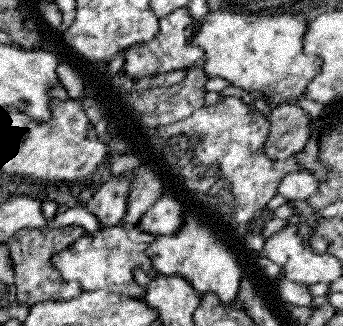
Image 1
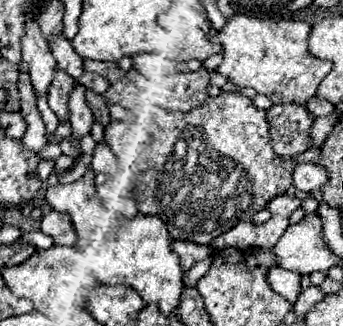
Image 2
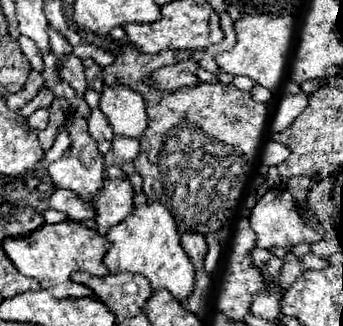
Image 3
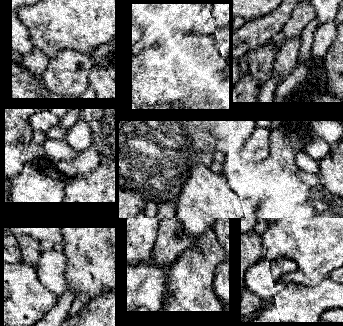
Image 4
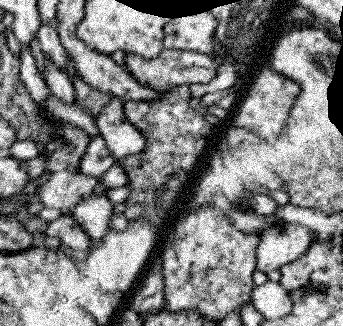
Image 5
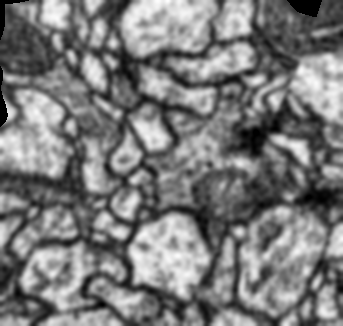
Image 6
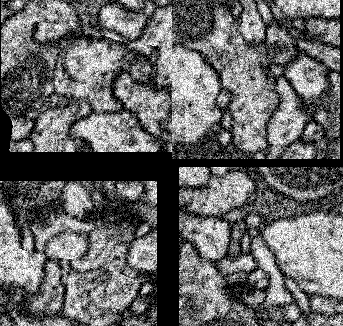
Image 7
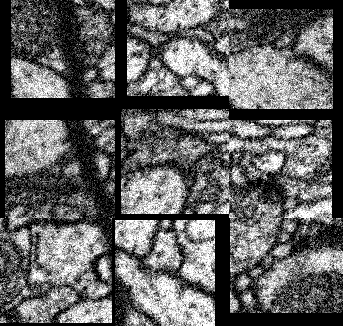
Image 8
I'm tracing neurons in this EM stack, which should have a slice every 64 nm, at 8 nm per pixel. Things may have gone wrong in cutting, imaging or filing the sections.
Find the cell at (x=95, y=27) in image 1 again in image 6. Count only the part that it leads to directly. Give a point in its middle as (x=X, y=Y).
(x=170, y=15)

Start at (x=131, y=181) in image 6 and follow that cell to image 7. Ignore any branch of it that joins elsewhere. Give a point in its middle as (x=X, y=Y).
(x=314, y=132)

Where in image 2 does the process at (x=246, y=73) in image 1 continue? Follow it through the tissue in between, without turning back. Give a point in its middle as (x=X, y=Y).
(x=272, y=57)

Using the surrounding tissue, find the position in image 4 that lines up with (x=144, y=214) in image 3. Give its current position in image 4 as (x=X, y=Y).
(x=211, y=185)

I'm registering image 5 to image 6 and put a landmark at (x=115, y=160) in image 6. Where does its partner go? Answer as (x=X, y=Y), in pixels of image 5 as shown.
(x=78, y=165)

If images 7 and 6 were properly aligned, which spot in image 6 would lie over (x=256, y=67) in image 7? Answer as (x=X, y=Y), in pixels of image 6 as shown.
(x=99, y=106)

